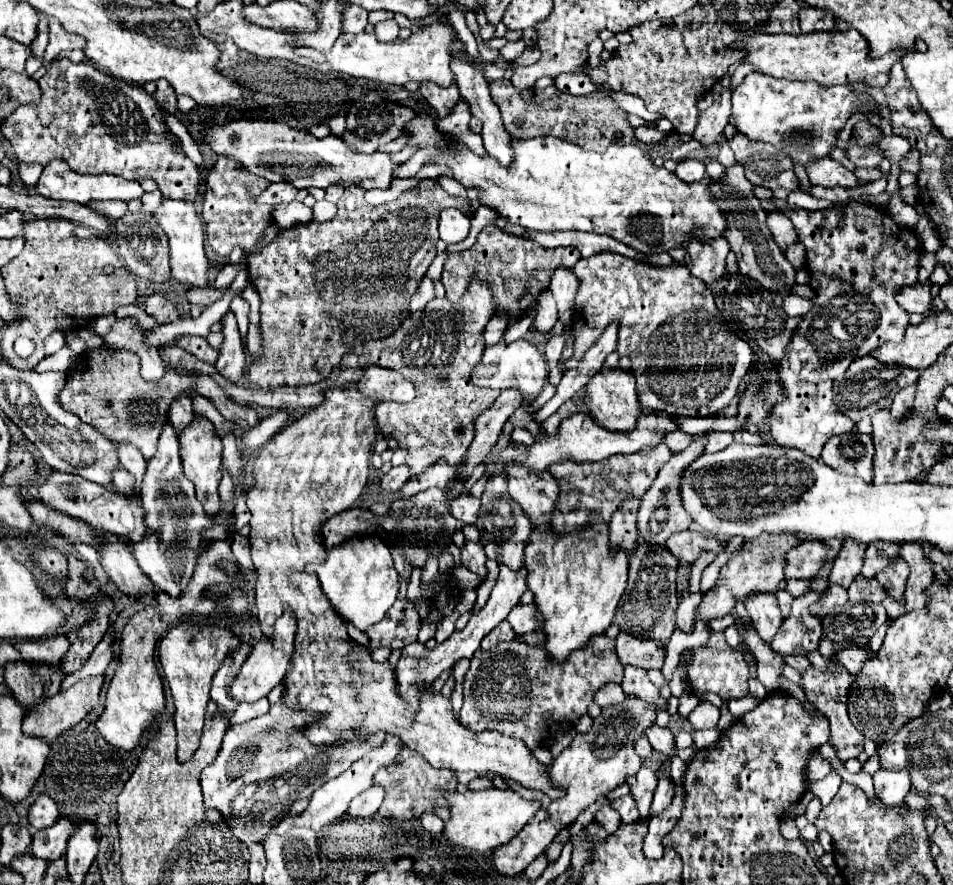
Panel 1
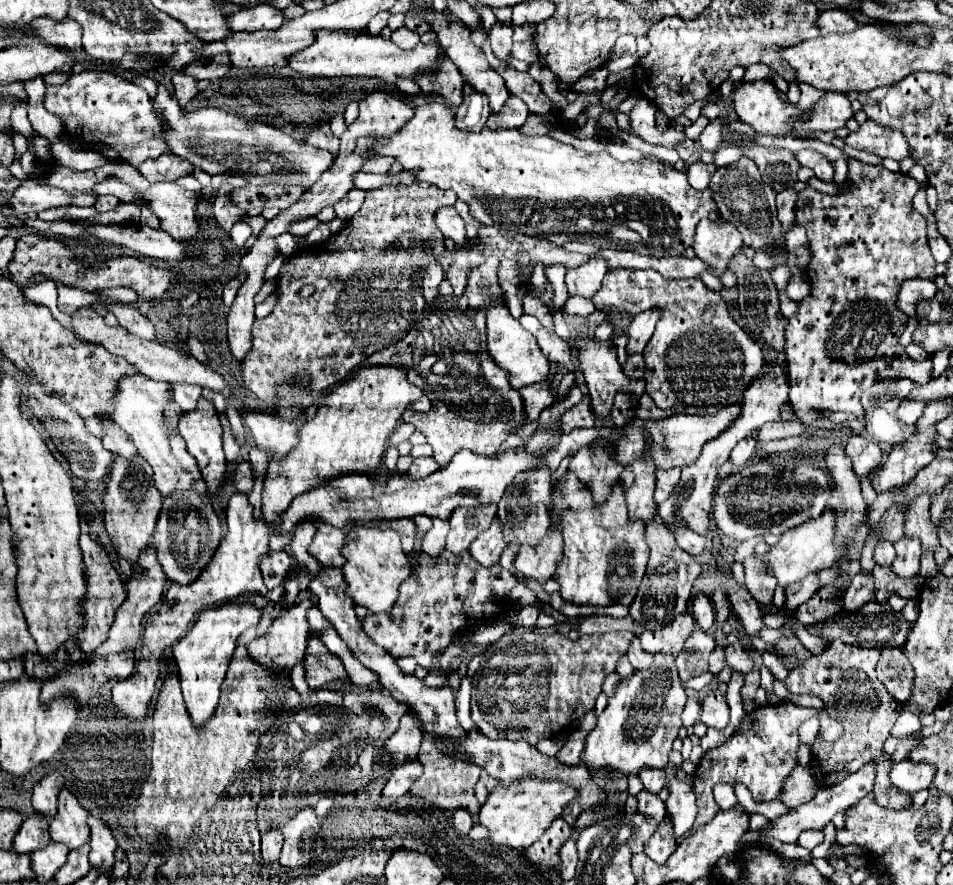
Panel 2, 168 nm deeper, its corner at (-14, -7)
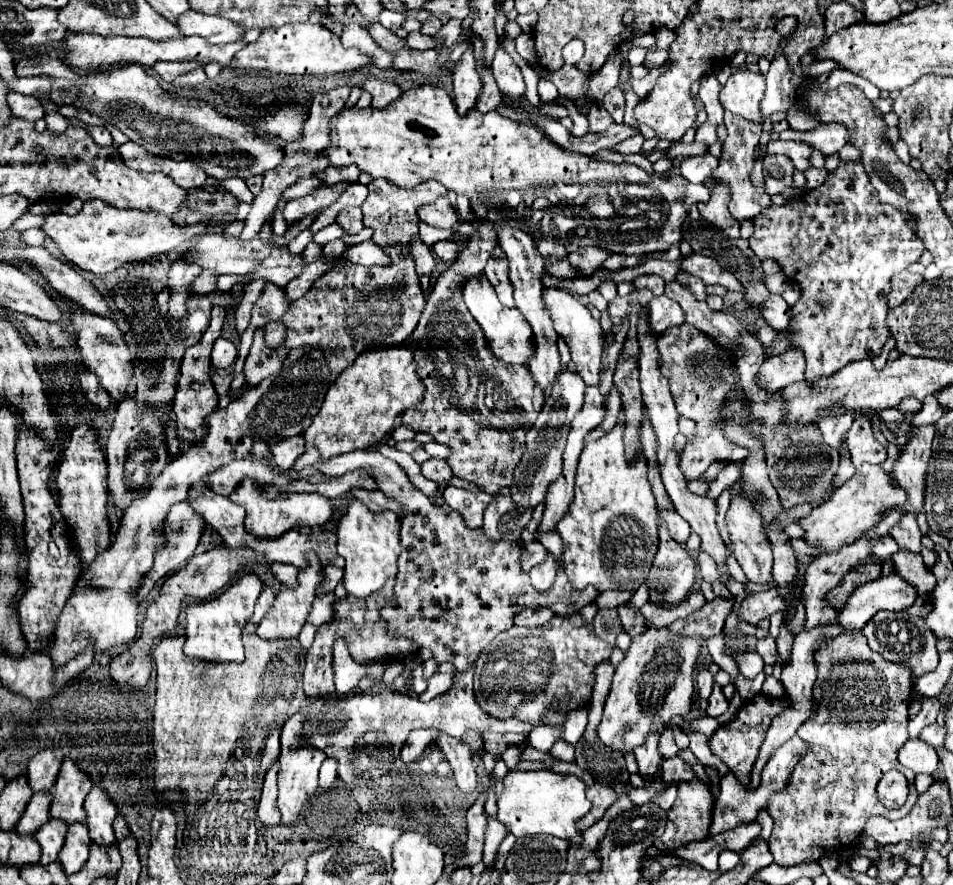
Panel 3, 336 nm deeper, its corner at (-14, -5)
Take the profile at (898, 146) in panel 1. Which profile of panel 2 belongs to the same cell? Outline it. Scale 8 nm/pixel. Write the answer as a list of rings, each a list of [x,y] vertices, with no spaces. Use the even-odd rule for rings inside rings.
[[[870,119],[858,127],[858,131],[848,133],[848,137],[842,139],[846,145],[868,151],[878,157],[890,157],[896,161],[902,161],[902,157],[908,157],[908,145],[906,137],[890,127],[884,127],[880,123],[872,123]]]

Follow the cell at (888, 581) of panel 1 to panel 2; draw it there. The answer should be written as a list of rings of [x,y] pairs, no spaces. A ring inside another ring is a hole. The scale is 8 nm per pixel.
[[[904,535],[894,543],[894,547],[896,547],[896,559],[892,563],[892,569],[902,577],[916,575],[920,569],[920,543]]]

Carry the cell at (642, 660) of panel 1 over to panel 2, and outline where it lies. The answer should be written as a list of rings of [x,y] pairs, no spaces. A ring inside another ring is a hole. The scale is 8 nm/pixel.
[[[692,613],[678,615],[670,625],[664,625],[656,631],[644,631],[640,635],[642,649],[648,653],[674,653],[678,655],[684,647],[684,641],[692,635],[696,629],[696,619]]]

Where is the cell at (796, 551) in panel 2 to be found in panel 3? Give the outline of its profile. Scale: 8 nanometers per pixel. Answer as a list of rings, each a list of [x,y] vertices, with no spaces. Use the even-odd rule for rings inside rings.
[[[862,465],[860,469],[856,469],[854,477],[848,479],[840,489],[836,489],[828,501],[814,507],[808,517],[802,517],[798,521],[804,529],[802,539],[822,553],[838,551],[844,545],[850,545],[854,537],[860,537],[864,529],[870,529],[872,525],[876,525],[876,521],[880,521],[884,509],[900,507],[904,503],[904,489],[890,485],[888,477],[890,475],[884,473],[880,465]]]

